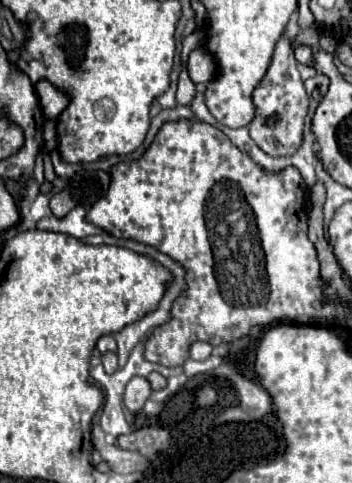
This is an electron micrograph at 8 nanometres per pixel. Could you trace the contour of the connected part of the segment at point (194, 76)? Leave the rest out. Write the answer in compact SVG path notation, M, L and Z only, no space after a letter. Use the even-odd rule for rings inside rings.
M197 48L189 54L187 60L187 70L189 70L189 78L195 84L207 84L213 80L213 72L215 72L215 60L211 58L211 54L207 54L205 48Z

